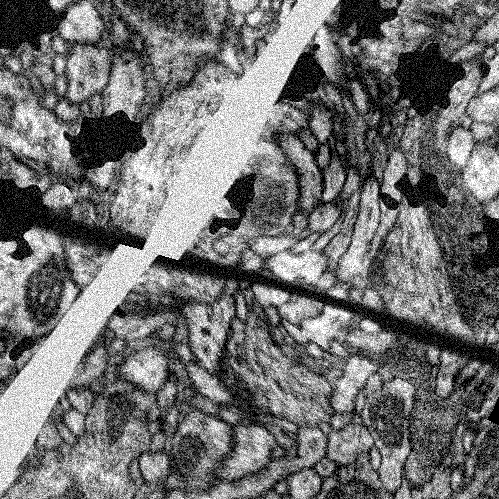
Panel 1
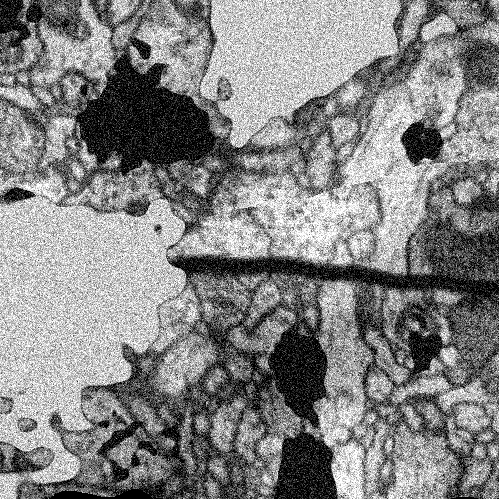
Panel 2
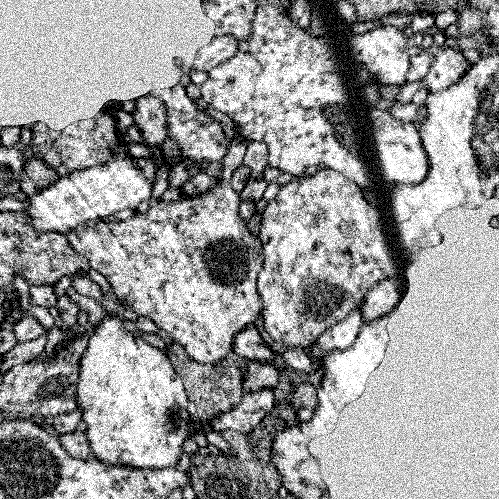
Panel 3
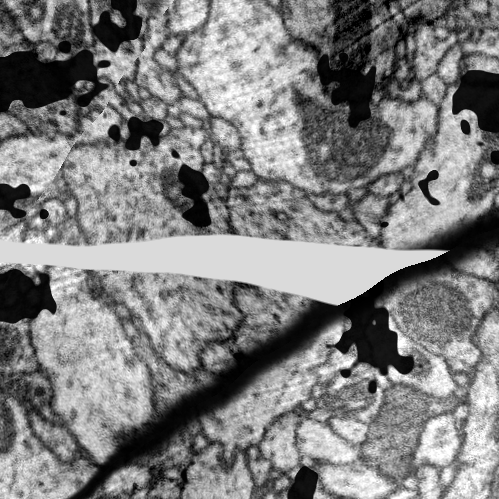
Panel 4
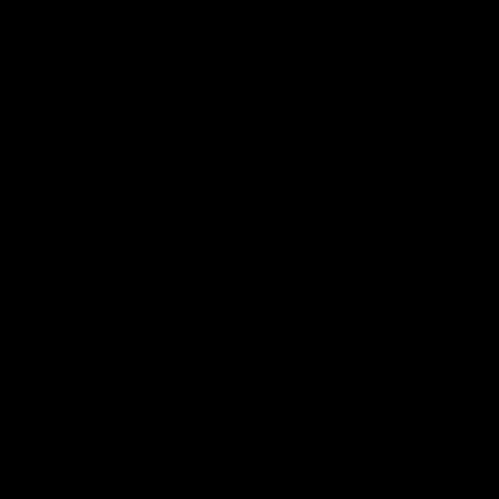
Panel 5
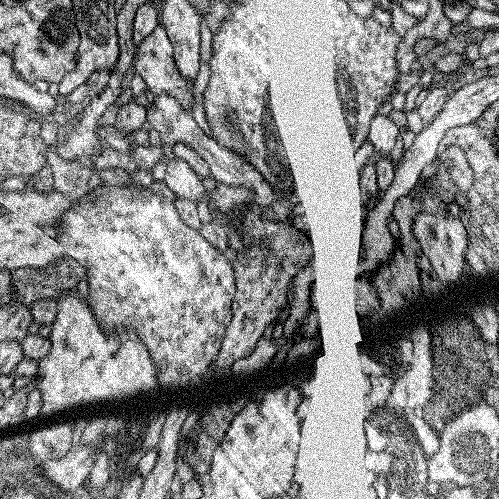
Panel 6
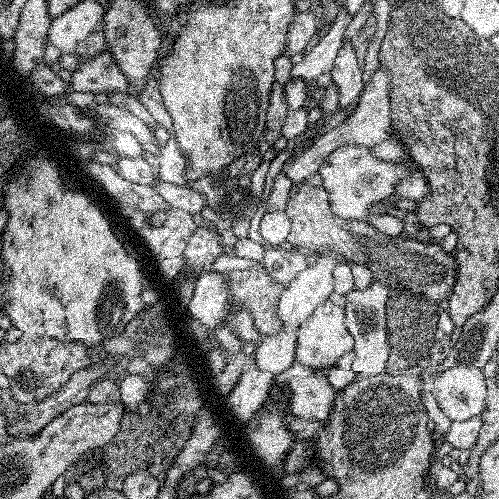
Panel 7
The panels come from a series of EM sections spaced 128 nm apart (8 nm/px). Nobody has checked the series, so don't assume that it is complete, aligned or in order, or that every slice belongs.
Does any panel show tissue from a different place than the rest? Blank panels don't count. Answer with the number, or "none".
none

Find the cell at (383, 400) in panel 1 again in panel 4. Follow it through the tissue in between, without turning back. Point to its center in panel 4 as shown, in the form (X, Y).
(351, 431)

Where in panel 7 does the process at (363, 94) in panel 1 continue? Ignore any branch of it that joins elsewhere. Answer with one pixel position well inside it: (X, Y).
(316, 63)

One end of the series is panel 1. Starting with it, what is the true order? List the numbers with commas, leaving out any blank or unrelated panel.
1, 7, 6, 2, 4, 3

